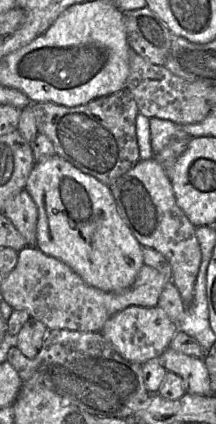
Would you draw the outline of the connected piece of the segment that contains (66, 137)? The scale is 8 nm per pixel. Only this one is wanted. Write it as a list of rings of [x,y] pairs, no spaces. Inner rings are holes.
[[[126,87],[81,106],[32,102],[32,109],[38,133],[50,139],[56,155],[109,188],[141,160],[136,133],[139,111],[132,93]]]

